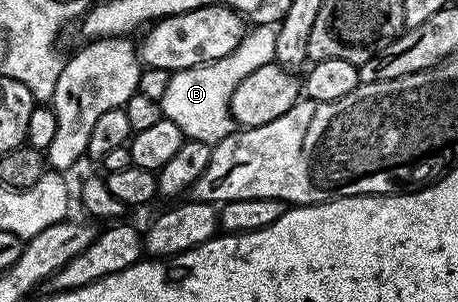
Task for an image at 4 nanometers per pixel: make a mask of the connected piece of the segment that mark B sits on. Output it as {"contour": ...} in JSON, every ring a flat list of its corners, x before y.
{"contour":[[271,23,253,26,245,34,244,40,234,49,234,53,226,53,226,57,216,59,212,63,203,63,204,71,195,67,187,67,170,74,170,85,166,85,165,95,160,99,160,110,163,118,174,121,185,139,202,141,213,145,221,143,232,134,234,120,231,113,231,97,234,89,256,69,273,62,276,57,277,28]]}

